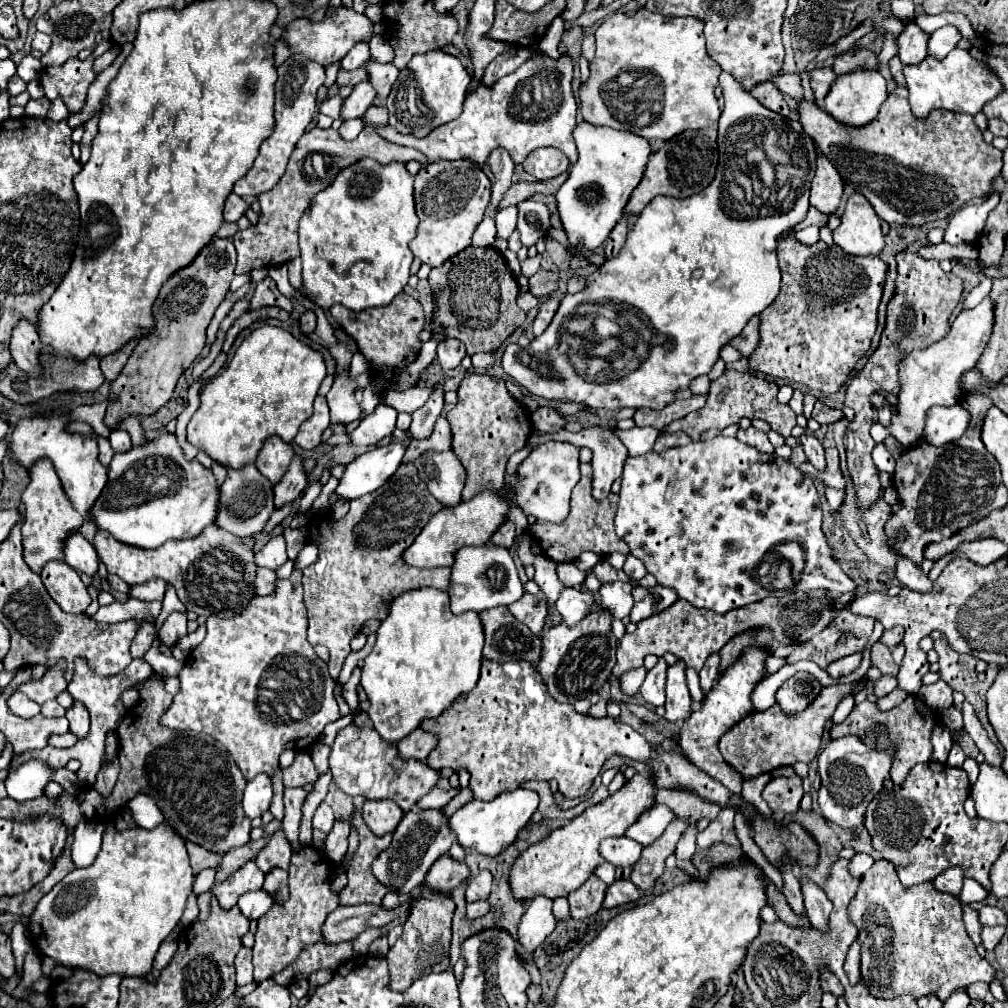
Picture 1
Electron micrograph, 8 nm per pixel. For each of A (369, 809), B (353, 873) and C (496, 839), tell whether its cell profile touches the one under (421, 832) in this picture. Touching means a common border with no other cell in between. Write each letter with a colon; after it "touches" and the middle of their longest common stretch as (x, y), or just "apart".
A: touches (399, 822)
B: touches (375, 860)
C: touches (452, 829)

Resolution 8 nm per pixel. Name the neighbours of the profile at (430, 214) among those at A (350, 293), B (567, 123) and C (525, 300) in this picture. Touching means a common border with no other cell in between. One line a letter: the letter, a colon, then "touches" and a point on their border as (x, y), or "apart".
A: touches (417, 217)
B: touches (449, 160)
C: apart

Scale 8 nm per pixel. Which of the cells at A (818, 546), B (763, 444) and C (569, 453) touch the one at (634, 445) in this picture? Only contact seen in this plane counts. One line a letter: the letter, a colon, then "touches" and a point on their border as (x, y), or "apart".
A: touches (641, 454)
B: apart
C: apart

